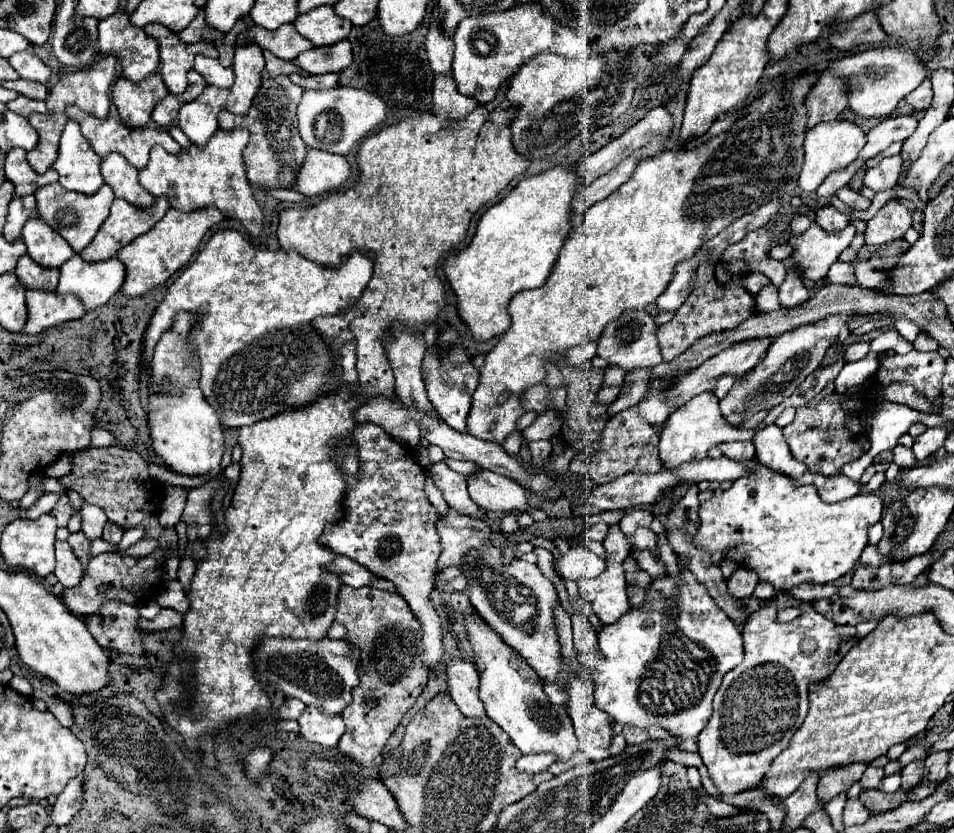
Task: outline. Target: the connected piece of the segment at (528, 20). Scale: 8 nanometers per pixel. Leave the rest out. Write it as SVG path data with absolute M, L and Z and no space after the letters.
M539 3L517 5L505 11L467 17L455 29L455 57L453 57L453 79L463 95L475 99L479 105L489 103L503 81L511 79L515 71L525 65L535 53L551 51L565 57L575 57L587 51L587 41L573 33L567 25L559 25Z

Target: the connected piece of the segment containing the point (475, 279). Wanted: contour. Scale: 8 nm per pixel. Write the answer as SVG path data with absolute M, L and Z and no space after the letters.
M553 167L541 175L523 179L513 187L499 203L491 205L479 219L477 231L467 245L467 249L457 251L455 255L447 257L443 263L443 273L457 297L457 313L459 319L467 325L471 337L475 341L489 341L507 331L511 325L511 317L507 313L507 305L511 297L523 289L537 289L541 287L563 247L565 237L573 229L573 221L569 221L569 205L579 189L579 175L569 171L567 167Z

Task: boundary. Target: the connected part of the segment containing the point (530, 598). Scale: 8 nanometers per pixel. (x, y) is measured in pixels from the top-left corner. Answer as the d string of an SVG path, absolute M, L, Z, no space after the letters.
M449 509L445 517L437 523L437 531L441 537L443 553L439 561L439 569L445 567L459 567L463 569L469 579L467 595L471 605L479 615L489 621L513 649L517 649L529 665L539 673L545 681L555 681L557 673L561 669L559 655L561 645L553 621L553 603L557 601L557 591L553 583L541 573L537 565L525 563L523 559L517 559L511 565L501 563L501 549L495 549L489 541L489 527L485 521L475 517L459 515L455 509Z

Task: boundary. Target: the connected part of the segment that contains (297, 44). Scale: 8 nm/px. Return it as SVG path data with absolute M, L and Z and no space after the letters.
M259 25L249 27L247 31L243 31L237 37L239 45L247 45L247 43L257 43L263 49L271 51L275 57L285 59L285 61L293 61L299 53L309 51L313 45L295 31L293 25L281 25L275 31L263 29Z

